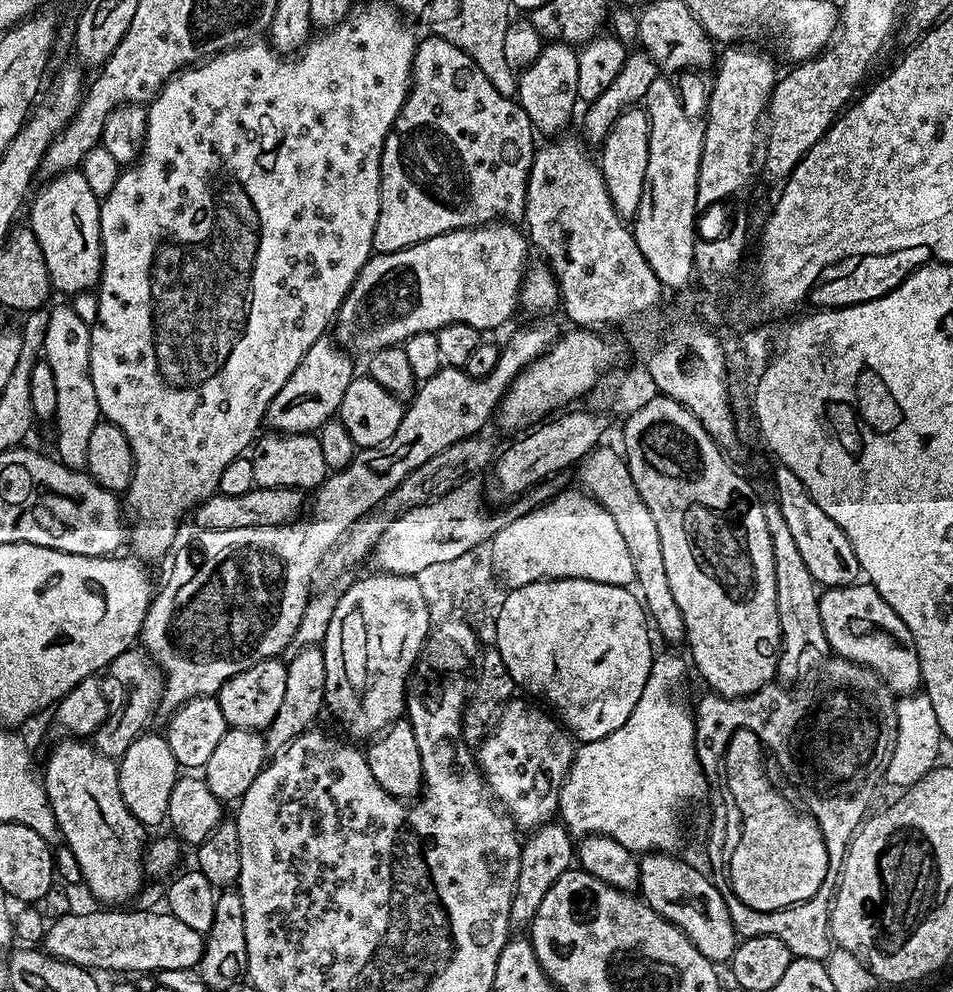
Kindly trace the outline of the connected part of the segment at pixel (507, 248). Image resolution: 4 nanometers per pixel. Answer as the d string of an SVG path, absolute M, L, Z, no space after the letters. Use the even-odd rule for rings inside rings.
M493 222L478 228L459 228L411 244L408 248L399 248L396 252L377 252L369 256L366 266L362 266L358 278L336 311L335 339L353 353L371 354L383 348L403 345L414 334L437 333L458 322L466 322L466 326L481 330L502 327L518 312L520 288L530 253L525 233L512 224L515 223Z

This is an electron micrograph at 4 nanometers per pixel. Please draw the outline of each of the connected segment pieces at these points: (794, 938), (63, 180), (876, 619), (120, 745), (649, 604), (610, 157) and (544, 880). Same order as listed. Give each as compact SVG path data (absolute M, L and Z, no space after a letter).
M830 865L822 886L814 897L804 903L784 910L766 912L754 910L734 895L727 899L727 909L734 924L737 935L746 937L776 936L790 947L793 957L805 960L825 961L832 951L831 939L831 901L835 899L836 888L839 884L839 869Z
M80 170L61 172L47 181L48 185L30 200L32 213L27 223L32 229L38 246L42 246L42 258L46 258L46 270L57 293L65 292L68 298L79 292L92 292L100 282L100 200L98 192L80 173Z
M857 582L841 588L824 588L820 593L820 613L822 614L822 630L826 630L828 644L837 657L852 660L876 672L882 683L897 697L913 695L921 687L920 659L915 647L906 642L902 635L908 630L906 622L902 622L902 618L894 614L894 606L890 606L890 602L886 602L886 598L878 594L873 584Z
M133 646L108 664L106 675L112 679L108 717L91 733L90 740L102 754L119 758L130 750L133 742L147 729L144 727L152 714L160 708L160 698L164 694L164 673L149 652L144 651L143 647Z
M597 446L594 451L580 461L578 471L580 471L581 485L579 484L579 487L593 500L597 500L606 510L606 514L610 514L610 518L614 518L618 530L622 533L623 540L626 541L626 550L630 553L630 562L634 562L635 583L640 584L638 592L642 597L644 611L651 627L655 631L656 628L660 631L662 639L672 643L669 645L676 646L679 640L681 643L685 639L684 619L682 618L682 610L678 610L678 602L674 602L674 594L670 590L670 581L666 579L666 565L662 559L662 538L658 535L658 526L654 523L654 514L650 514L650 506L646 506L646 502L642 502L642 494L638 494L638 486L634 486L634 478L630 478L627 460L617 449L615 452L612 448L604 447Z
M629 106L616 119L610 134L598 148L600 173L606 182L610 202L614 202L614 210L618 210L618 214L625 222L631 221L635 217L638 202L642 202L642 190L646 182L646 162L650 158L649 138L650 126L647 112L643 107Z
M549 822L535 829L531 833L529 840L523 841L520 850L520 861L518 862L518 882L514 886L514 894L510 902L510 918L509 925L513 929L527 929L531 925L534 914L538 914L538 906L542 906L542 898L546 898L546 890L550 890L550 886L554 886L554 882L558 882L558 878L562 878L562 874L569 871L574 864L574 837L563 823Z

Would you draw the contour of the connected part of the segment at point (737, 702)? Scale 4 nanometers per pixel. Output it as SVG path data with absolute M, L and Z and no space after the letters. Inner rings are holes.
M765 686L753 692L751 696L729 698L707 694L700 700L700 705L695 705L694 719L696 721L696 743L704 746L708 736L716 732L716 728L738 729L740 726L747 726L758 738L759 743L764 746L780 748L780 743L786 741L786 734L797 732L794 730L798 718L802 716L804 708L808 708L812 702L823 697L819 687L812 690L799 691L795 686L788 688L776 688L777 686ZM728 706L728 708L724 708Z

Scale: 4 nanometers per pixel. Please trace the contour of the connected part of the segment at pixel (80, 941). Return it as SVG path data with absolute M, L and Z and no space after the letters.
M100 910L104 912L73 911L66 916L53 919L47 925L42 941L43 951L50 956L57 956L71 964L77 964L89 970L101 968L104 972L152 972L162 970L186 970L196 968L204 953L205 933L193 930L178 922L167 910L161 912L120 912L124 910Z

